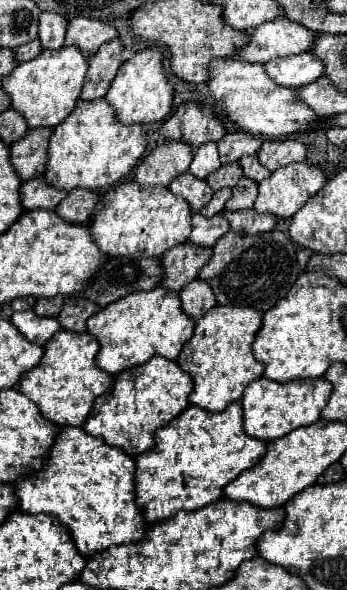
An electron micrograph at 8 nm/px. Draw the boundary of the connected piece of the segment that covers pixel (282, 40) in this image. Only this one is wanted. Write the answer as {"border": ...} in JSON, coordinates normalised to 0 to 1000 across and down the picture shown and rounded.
{"border":[[[793,29],[793,36],[758,39],[718,56],[718,73],[683,83],[683,97],[718,107],[752,107],[816,93],[856,93],[896,83],[908,56],[873,49],[873,42],[844,39],[821,29]]]}

